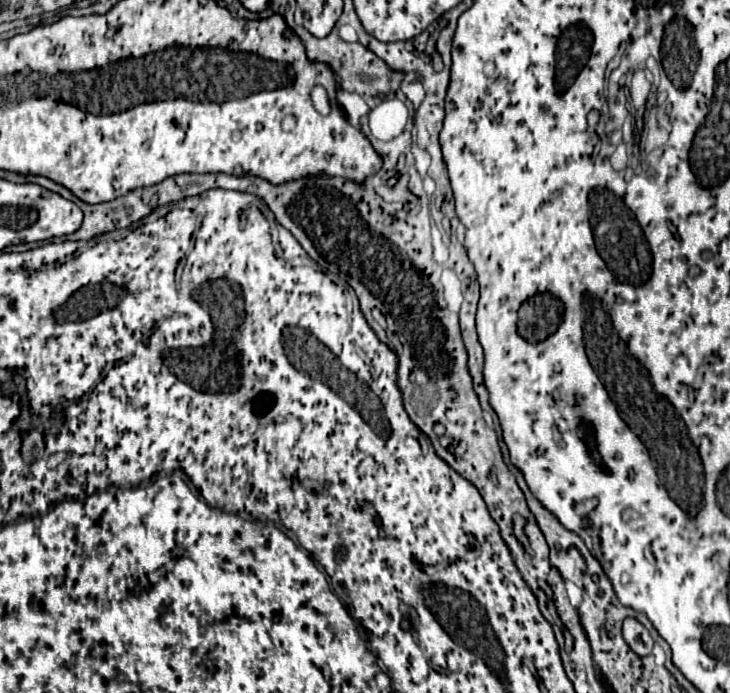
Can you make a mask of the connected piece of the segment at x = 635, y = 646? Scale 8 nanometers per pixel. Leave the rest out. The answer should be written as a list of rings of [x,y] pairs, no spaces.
[[[627,617],[623,621],[623,637],[627,641],[627,645],[639,655],[645,657],[651,653],[653,649],[653,637],[649,635],[649,631],[633,617]]]

